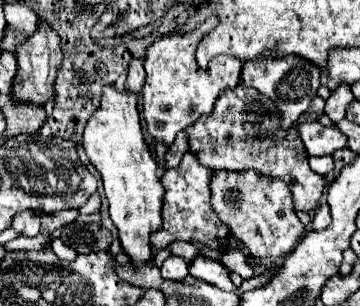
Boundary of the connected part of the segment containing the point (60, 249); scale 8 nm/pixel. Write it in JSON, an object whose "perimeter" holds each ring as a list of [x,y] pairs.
{"perimeter":[[[55,238],[55,240],[51,242],[51,248],[53,248],[53,252],[57,254],[57,258],[63,258],[63,260],[75,260],[75,258],[77,258],[77,252],[70,246],[65,246],[59,238]]]}

